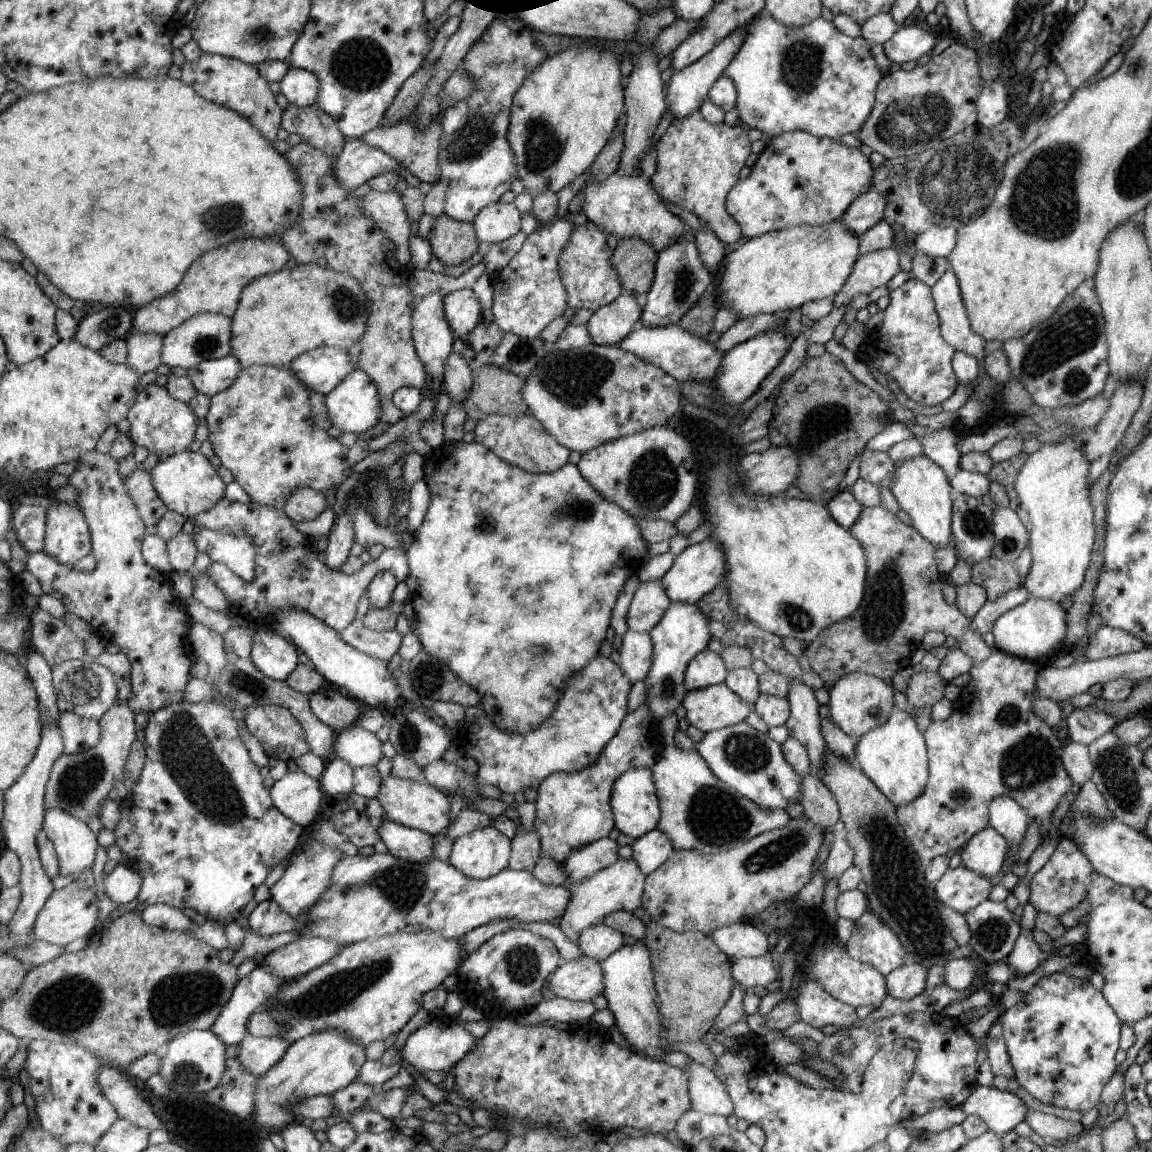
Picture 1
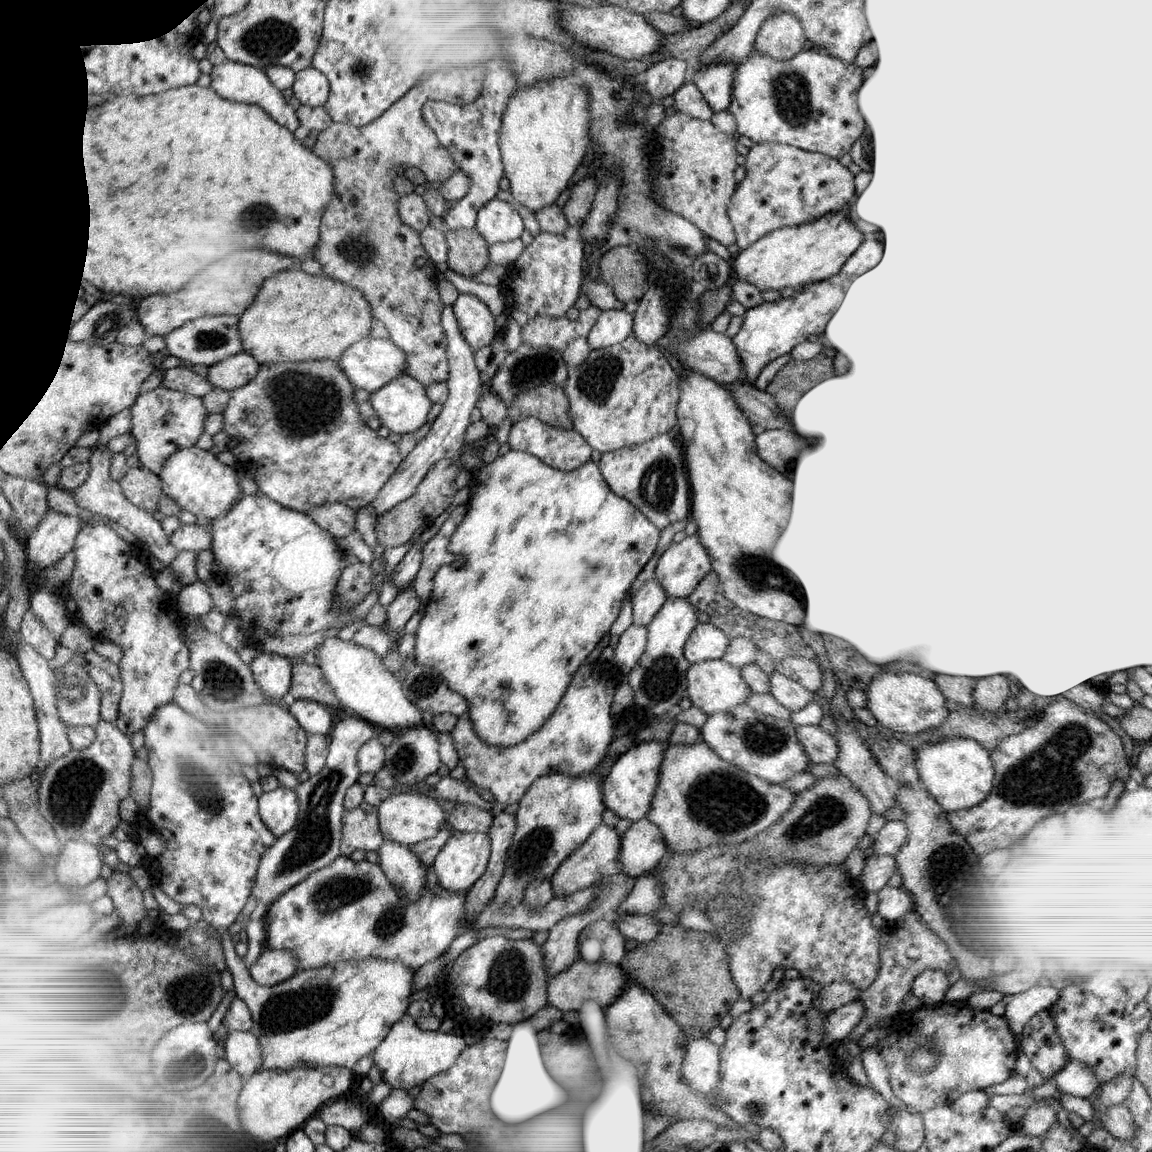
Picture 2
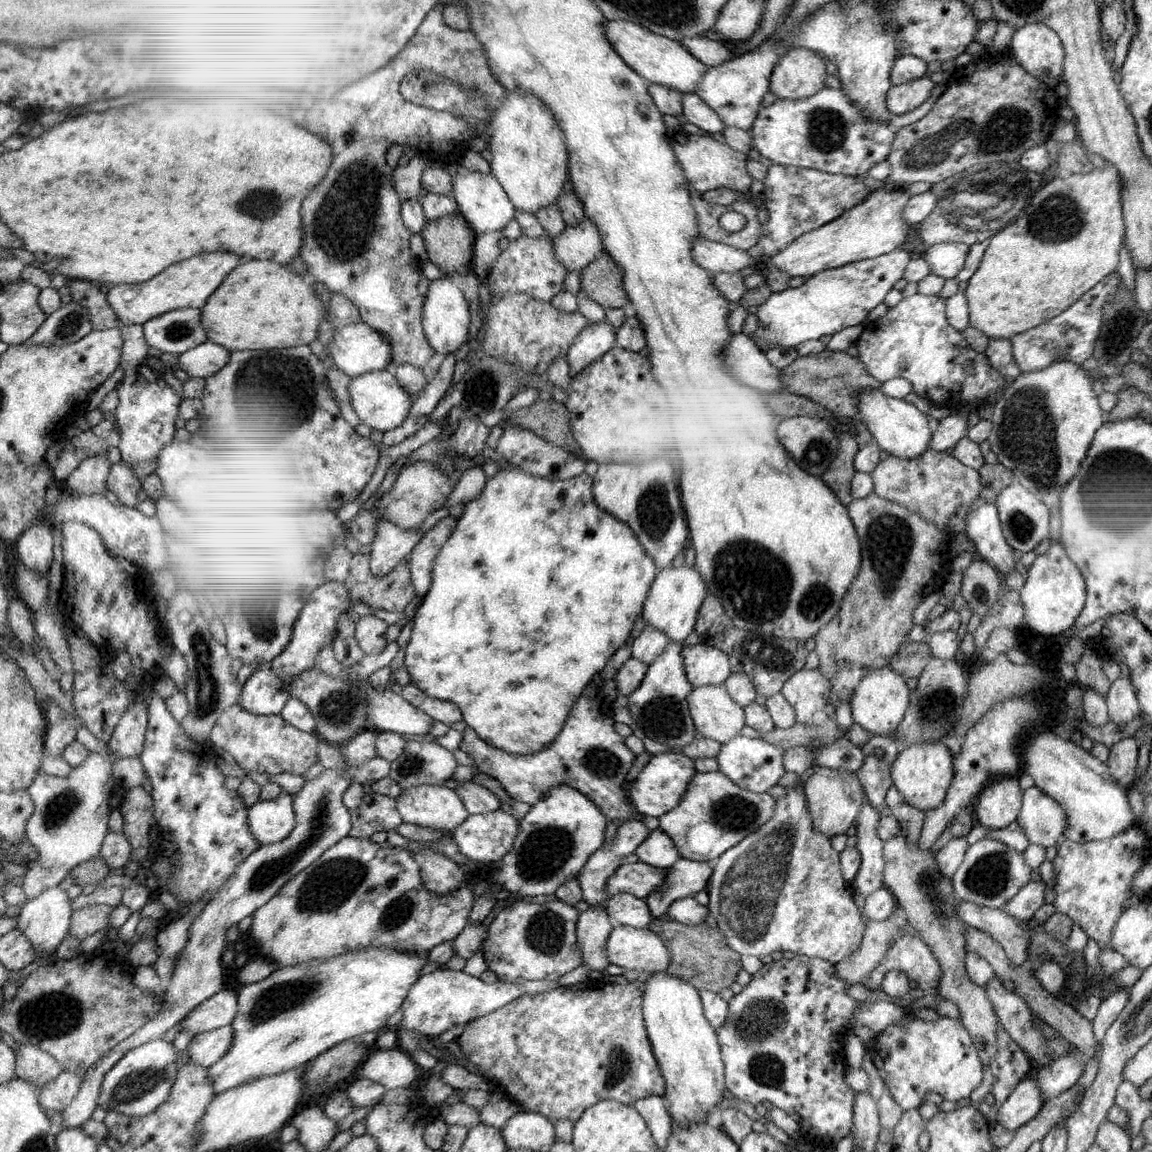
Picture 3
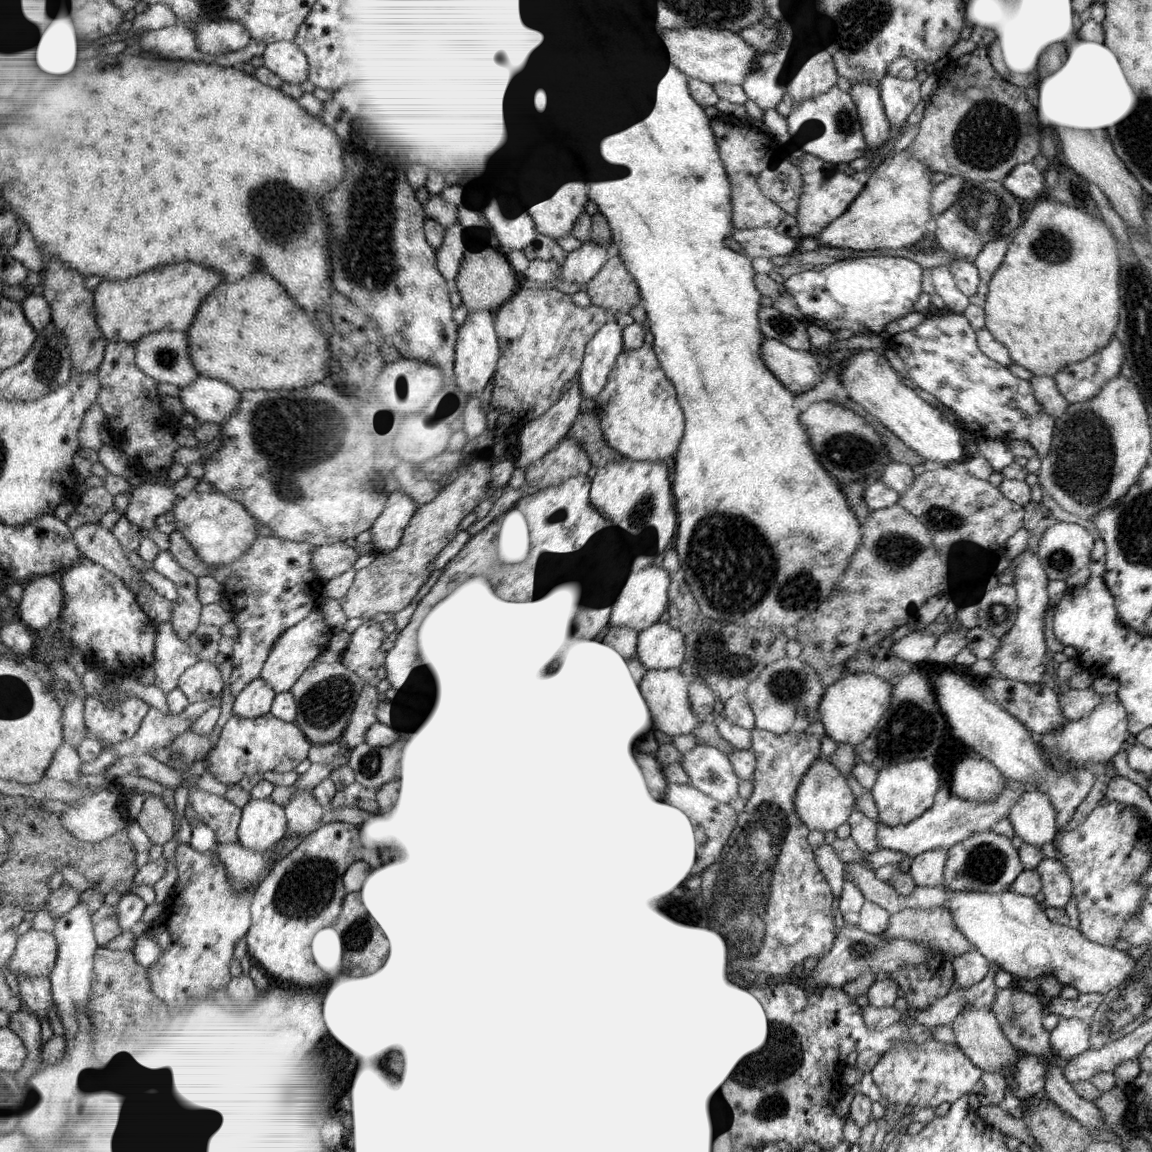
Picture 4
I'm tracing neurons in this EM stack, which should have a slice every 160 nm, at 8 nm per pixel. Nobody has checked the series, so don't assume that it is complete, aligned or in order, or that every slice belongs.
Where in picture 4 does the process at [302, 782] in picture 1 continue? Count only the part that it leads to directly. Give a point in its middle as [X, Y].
[262, 824]

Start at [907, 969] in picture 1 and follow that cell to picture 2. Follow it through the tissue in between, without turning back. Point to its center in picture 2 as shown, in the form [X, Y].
[930, 985]

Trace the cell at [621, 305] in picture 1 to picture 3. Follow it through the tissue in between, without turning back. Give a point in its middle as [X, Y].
[599, 338]

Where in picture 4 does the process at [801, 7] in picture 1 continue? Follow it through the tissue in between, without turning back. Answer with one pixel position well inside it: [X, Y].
[812, 70]

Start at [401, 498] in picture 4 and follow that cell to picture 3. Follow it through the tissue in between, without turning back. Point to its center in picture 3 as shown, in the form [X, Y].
[393, 544]

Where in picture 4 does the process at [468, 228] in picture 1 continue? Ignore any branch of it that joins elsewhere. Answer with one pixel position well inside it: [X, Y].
[490, 278]

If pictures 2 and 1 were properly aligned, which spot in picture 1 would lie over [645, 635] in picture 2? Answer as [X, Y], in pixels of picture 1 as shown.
[646, 655]

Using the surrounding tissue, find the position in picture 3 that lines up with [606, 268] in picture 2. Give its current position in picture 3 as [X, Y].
[598, 268]

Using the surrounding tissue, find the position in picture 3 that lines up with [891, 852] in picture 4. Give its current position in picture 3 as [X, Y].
[909, 845]

